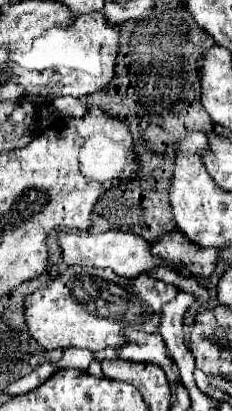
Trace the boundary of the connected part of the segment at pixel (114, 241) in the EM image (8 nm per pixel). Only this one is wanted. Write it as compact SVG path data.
M107 230L101 234L71 234L71 232L57 232L59 238L59 246L61 246L61 256L63 262L69 266L95 266L95 268L111 268L117 276L139 276L143 272L147 272L149 268L157 266L157 264L165 264L165 260L161 256L153 256L149 250L149 242L143 240L137 234L129 234L129 232L115 232L115 230Z

